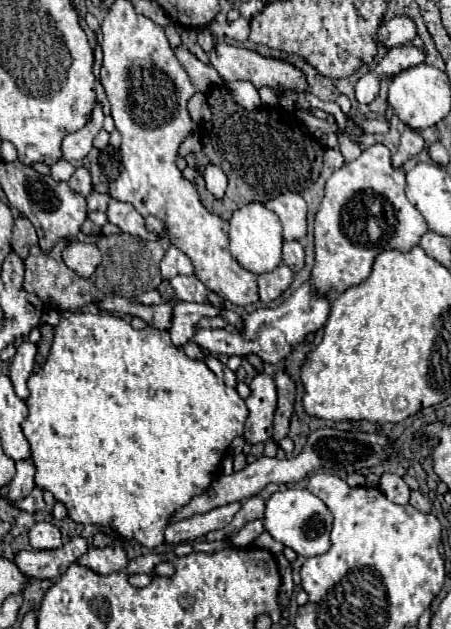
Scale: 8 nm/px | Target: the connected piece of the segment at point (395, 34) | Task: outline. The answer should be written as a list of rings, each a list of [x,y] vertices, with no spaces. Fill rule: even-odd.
[[[395,16],[389,22],[383,22],[377,32],[377,42],[389,48],[411,42],[417,36],[417,26],[409,16]]]

